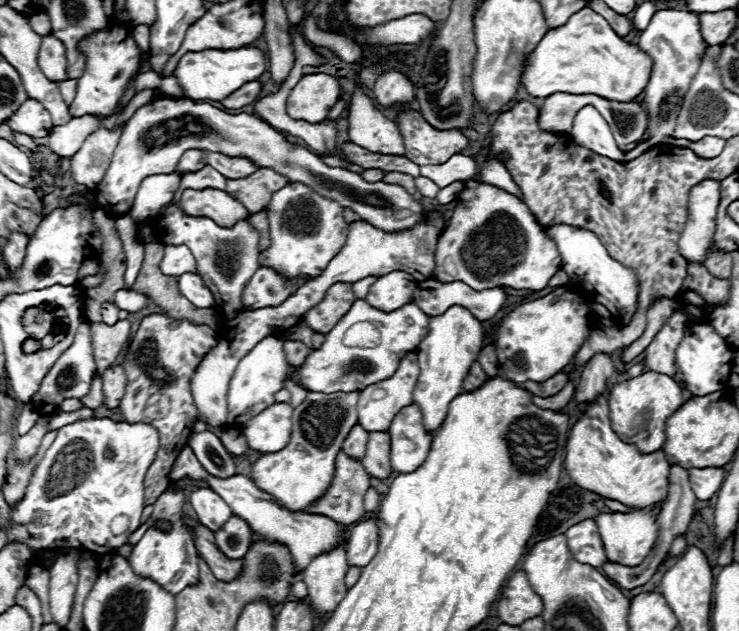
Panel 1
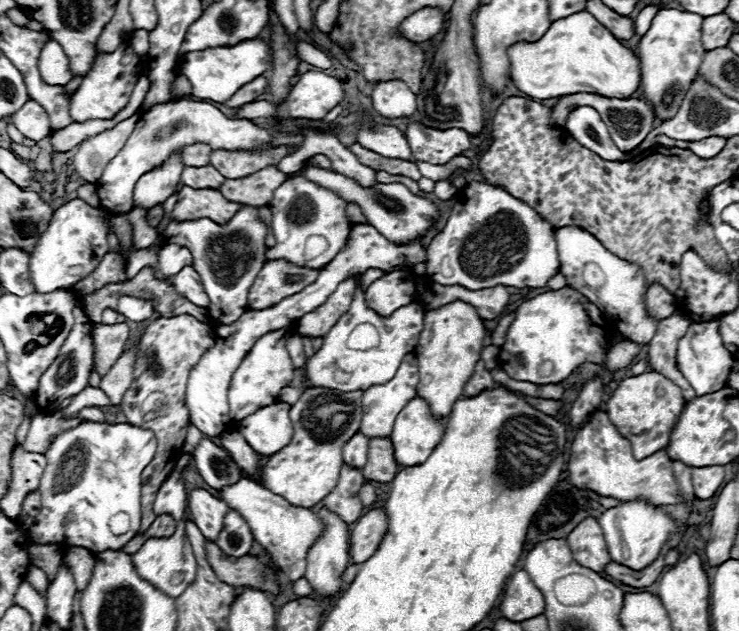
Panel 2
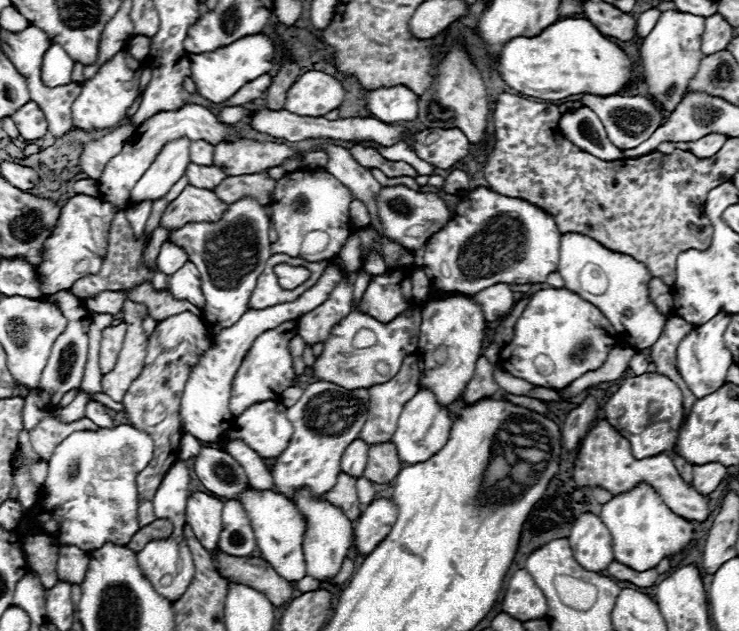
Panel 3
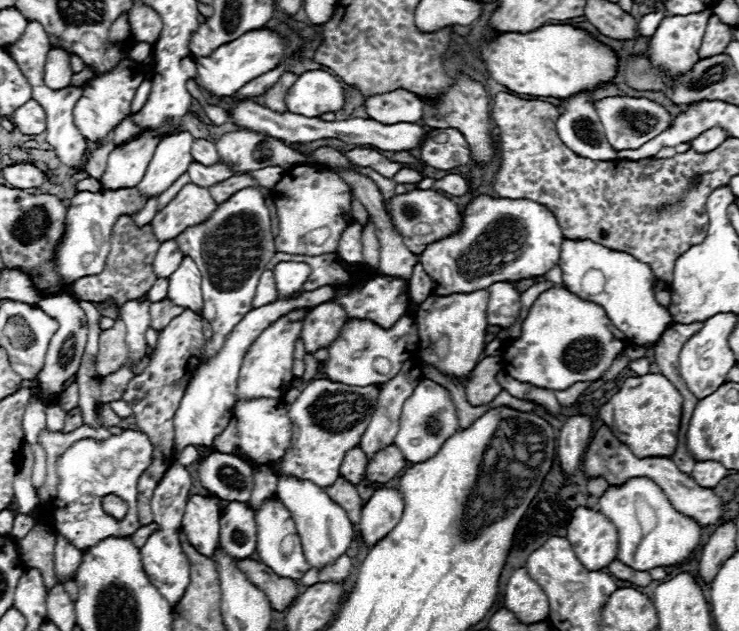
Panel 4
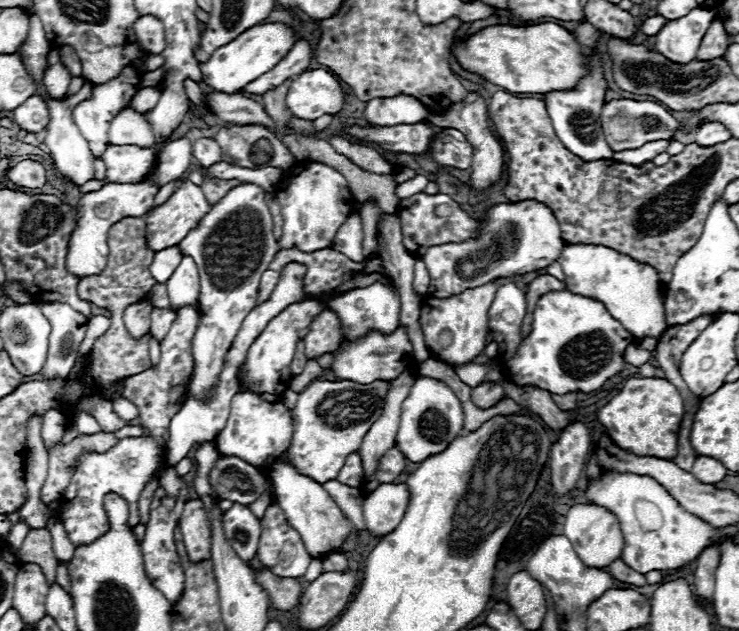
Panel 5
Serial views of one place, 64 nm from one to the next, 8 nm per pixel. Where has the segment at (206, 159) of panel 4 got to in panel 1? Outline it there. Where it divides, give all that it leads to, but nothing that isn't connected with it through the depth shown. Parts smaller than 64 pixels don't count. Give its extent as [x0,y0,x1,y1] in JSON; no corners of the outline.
[178,150,206,174]

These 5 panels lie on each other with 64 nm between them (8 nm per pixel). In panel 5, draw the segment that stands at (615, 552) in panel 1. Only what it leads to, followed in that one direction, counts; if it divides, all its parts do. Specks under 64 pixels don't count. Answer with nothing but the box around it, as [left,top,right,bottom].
[588,474,722,572]

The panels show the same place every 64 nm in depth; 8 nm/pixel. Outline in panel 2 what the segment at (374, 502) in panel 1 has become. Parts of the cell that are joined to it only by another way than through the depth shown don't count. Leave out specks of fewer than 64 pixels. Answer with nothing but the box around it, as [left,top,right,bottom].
[360,482,376,508]

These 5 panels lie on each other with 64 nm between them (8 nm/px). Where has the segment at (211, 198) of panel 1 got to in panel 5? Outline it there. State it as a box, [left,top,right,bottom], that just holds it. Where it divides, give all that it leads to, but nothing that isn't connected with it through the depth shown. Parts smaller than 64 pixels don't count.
[146,182,212,252]

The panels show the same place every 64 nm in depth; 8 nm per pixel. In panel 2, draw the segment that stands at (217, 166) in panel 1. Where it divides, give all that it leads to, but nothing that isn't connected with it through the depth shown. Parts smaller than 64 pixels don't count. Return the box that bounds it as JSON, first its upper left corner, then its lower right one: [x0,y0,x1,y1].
[210,146,288,178]

